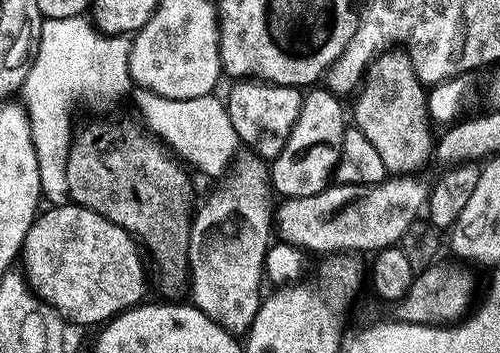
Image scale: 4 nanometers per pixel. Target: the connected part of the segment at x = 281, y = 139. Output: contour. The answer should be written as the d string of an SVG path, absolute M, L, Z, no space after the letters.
M237 80L232 85L227 105L231 124L235 124L238 143L245 145L246 142L249 145L246 147L258 157L266 160L277 158L279 152L283 152L287 138L291 136L295 122L299 120L302 91L296 86L284 86L260 80Z

